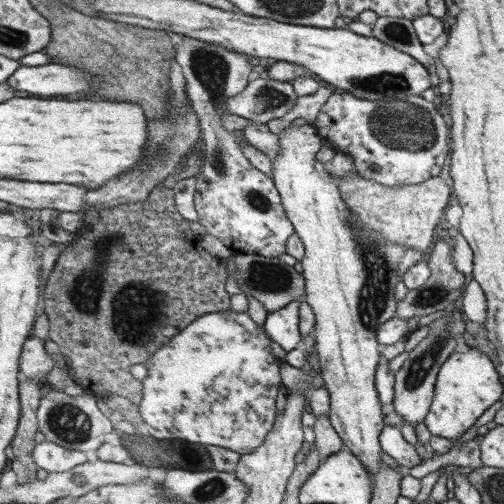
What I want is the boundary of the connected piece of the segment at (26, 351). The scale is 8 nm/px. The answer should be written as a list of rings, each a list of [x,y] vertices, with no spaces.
[[[34,336],[25,337],[19,353],[19,372],[37,382],[45,382],[53,360],[44,350],[44,341]]]

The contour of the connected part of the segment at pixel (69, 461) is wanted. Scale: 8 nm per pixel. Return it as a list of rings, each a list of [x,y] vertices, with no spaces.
[[[47,440],[36,444],[31,453],[37,468],[47,473],[67,471],[86,461],[83,451],[70,450]]]

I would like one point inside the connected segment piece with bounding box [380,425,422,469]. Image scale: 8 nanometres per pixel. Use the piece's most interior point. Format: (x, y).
(392, 443)

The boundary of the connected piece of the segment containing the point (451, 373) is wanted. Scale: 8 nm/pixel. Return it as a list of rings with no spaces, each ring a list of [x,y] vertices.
[[[467,347],[467,352],[453,351],[437,371],[431,404],[425,413],[425,426],[431,435],[453,440],[463,434],[499,396],[501,384],[497,372],[485,354],[475,347]]]

